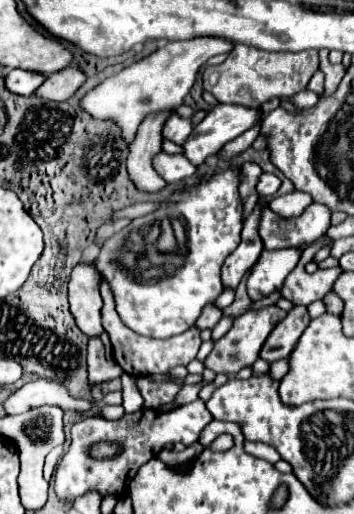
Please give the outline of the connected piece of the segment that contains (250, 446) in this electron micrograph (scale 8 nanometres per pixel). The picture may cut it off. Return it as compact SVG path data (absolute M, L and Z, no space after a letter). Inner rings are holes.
M245 441L245 451L249 455L255 455L259 459L265 459L269 463L277 463L281 459L281 455L267 443L255 443L255 441Z

